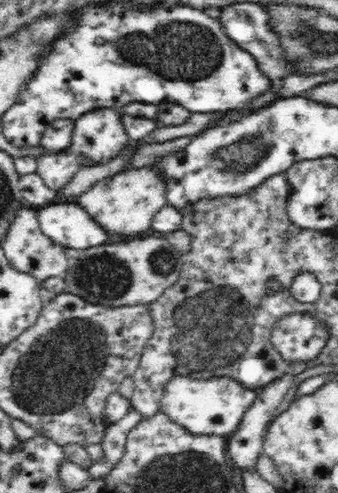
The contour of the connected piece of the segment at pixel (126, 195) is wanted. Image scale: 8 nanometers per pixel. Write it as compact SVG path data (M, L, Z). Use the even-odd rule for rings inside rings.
M154 167L128 168L114 177L96 182L90 189L78 196L78 203L91 219L101 225L107 233L128 237L150 229L155 215L167 205L165 179Z

